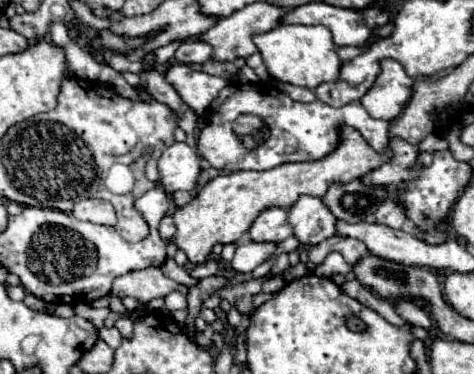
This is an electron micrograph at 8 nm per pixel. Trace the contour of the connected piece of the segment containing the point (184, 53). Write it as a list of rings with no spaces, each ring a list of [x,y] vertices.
[[[191,42],[191,44],[183,44],[177,54],[175,54],[175,60],[181,62],[181,64],[193,64],[193,62],[207,62],[211,60],[213,56],[213,48],[207,44],[207,42]]]

